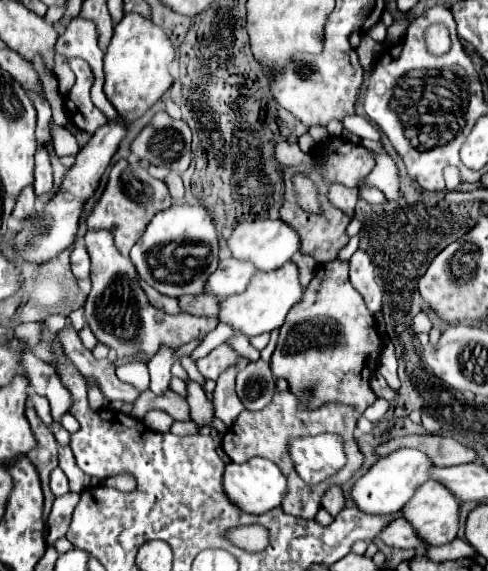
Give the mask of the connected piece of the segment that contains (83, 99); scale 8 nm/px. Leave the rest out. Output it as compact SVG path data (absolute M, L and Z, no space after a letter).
M69 61L71 71L75 73L75 85L71 87L71 91L65 97L65 107L69 111L69 121L73 121L73 125L81 131L87 133L95 133L95 129L99 129L101 125L107 123L105 115L91 103L89 99L89 89L93 85L93 73L91 67L87 65L87 61Z

